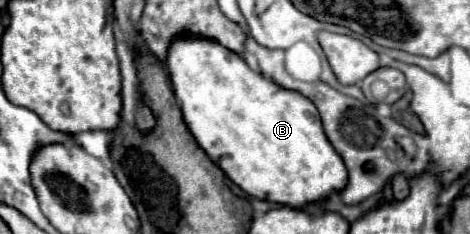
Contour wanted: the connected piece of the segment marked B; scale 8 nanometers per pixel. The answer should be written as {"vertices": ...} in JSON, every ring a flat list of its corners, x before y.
{"vertices":[[205,38,173,40,167,68,197,144,249,196,301,210,347,186,345,162,325,136,315,104,305,96,265,80,239,54]]}

